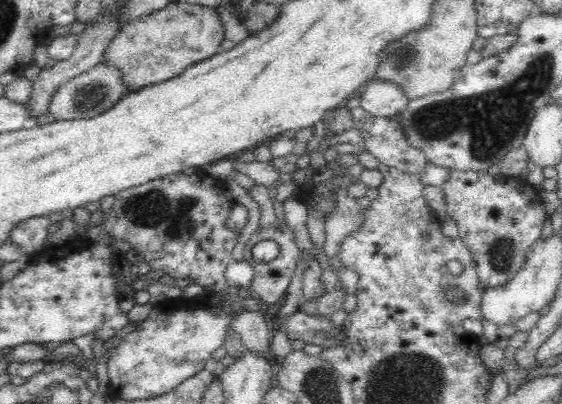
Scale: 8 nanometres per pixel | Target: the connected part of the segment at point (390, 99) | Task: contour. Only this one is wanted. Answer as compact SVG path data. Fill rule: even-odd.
M374 79L365 86L364 94L360 97L360 107L369 115L394 117L408 105L408 95L394 81Z

